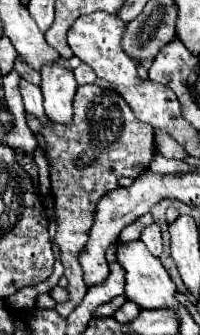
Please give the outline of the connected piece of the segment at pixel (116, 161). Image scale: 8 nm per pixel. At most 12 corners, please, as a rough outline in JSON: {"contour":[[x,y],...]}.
{"contour":[[82,85],[70,125],[46,137],[56,243],[70,301],[96,203],[138,177],[154,131],[112,89]]}

